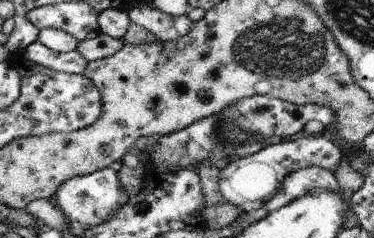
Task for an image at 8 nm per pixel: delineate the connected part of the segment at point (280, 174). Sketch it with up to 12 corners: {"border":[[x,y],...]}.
{"border":[[298,135],[219,169],[223,199],[260,208],[304,167],[344,160],[323,136]]}

